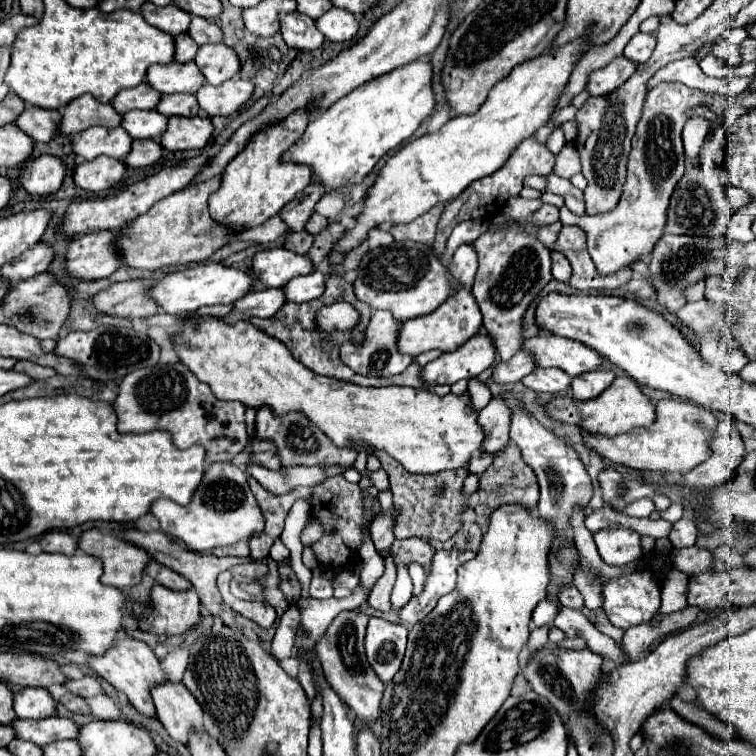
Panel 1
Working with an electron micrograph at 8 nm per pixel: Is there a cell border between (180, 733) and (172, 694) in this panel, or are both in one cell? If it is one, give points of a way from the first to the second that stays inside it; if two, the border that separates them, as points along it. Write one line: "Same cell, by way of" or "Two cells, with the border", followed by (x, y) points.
Same cell, by way of (181, 729)

